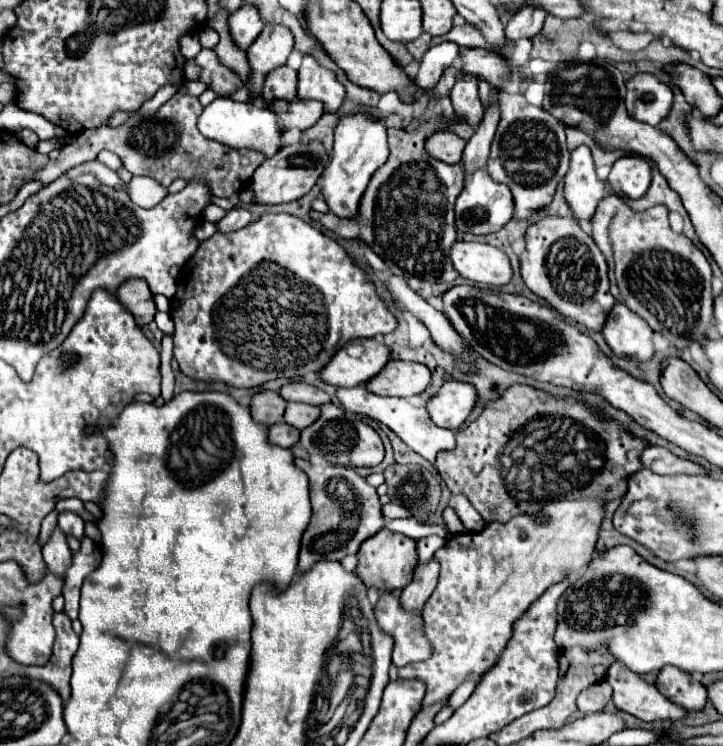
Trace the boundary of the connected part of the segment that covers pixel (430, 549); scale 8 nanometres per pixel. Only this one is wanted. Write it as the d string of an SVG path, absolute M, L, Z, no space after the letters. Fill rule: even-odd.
M430 535L430 537L424 537L420 541L416 541L416 551L418 551L418 565L426 565L436 549L440 549L444 545L444 539L438 537L438 535Z

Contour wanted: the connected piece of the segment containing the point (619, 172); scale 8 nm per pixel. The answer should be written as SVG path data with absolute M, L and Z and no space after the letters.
M640 155L620 157L610 171L608 183L622 199L640 199L646 195L652 181L650 163Z

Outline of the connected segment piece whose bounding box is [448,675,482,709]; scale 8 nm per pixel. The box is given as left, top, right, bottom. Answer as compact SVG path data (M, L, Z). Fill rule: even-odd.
M470 675L468 679L460 685L456 691L450 696L448 705L457 709L467 701L470 695L473 693L478 681L480 681L482 675Z

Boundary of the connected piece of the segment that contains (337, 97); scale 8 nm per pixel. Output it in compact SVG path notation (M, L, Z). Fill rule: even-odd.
M306 55L298 71L298 97L322 101L324 113L336 113L346 97L346 91L330 69L324 69Z

